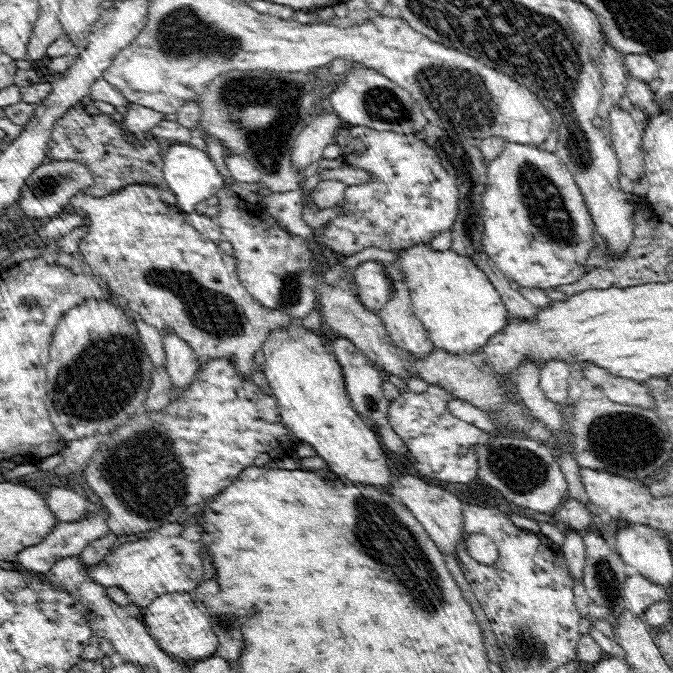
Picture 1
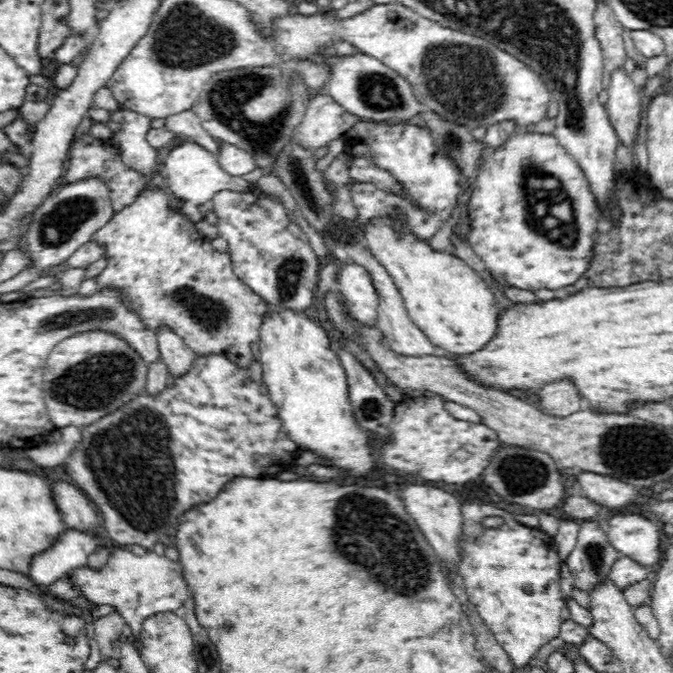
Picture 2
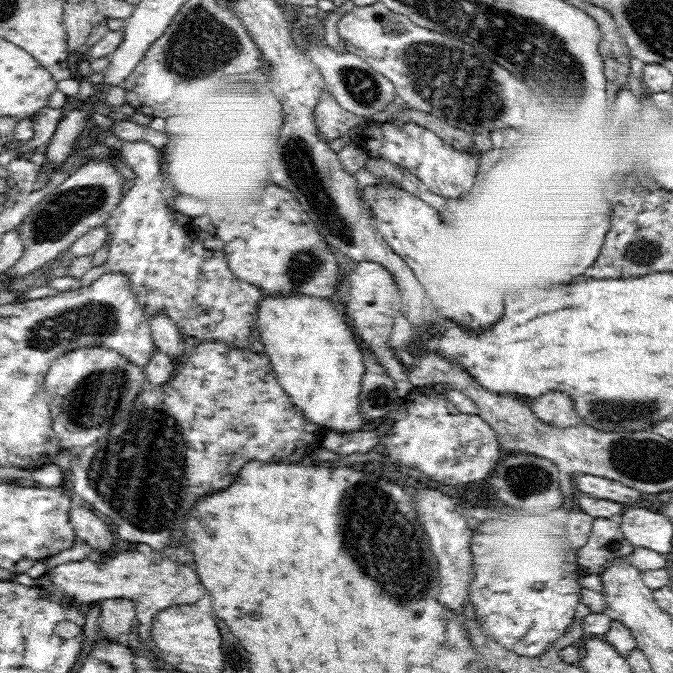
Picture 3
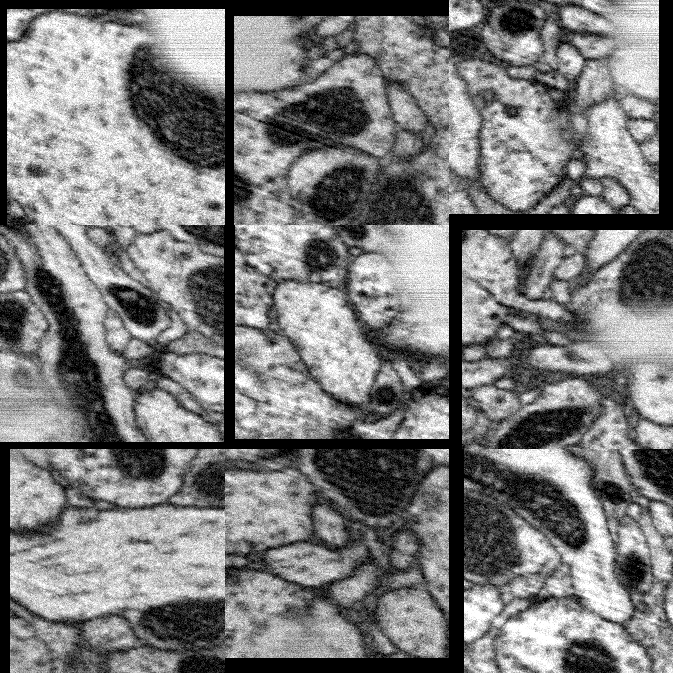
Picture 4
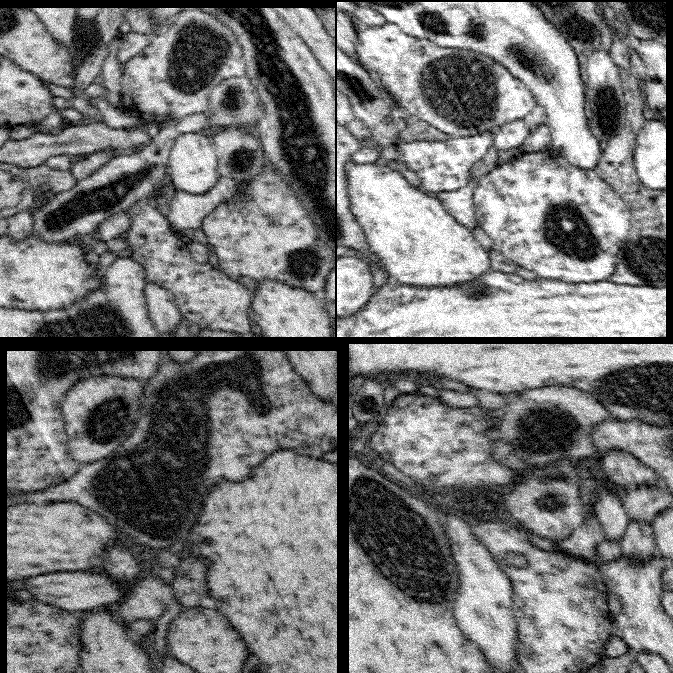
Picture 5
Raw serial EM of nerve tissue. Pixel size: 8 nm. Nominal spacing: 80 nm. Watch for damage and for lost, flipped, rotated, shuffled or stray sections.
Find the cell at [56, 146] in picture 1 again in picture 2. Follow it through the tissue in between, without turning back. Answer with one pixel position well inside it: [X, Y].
[88, 158]

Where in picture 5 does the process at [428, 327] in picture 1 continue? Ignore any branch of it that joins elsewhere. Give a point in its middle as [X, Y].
[419, 241]

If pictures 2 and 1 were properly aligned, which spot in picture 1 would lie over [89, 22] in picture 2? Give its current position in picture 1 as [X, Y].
[90, 18]

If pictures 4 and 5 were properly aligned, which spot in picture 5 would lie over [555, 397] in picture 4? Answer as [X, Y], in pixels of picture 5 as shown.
[95, 173]

